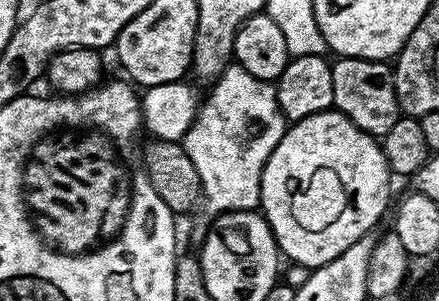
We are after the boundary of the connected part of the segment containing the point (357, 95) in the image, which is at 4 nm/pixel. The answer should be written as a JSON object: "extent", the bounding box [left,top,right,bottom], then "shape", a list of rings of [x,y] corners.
{"extent":[332,56,402,138],"shape":[[[346,56],[332,64],[332,77],[335,111],[350,118],[350,122],[354,122],[354,126],[363,132],[383,138],[402,117],[396,93],[396,74],[391,63]]]}

